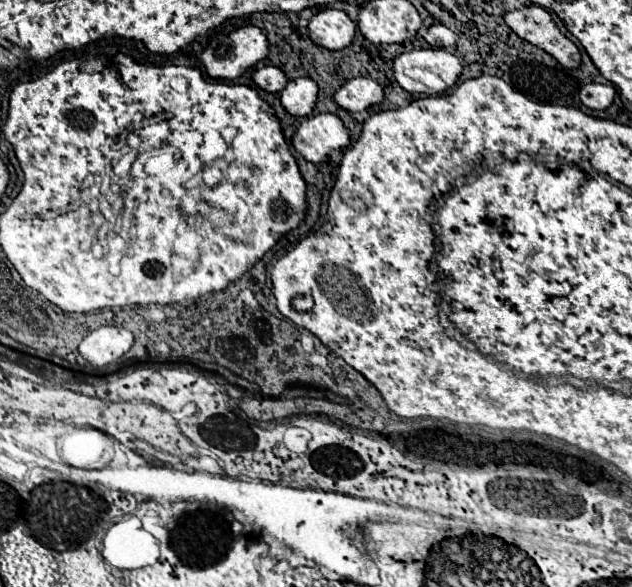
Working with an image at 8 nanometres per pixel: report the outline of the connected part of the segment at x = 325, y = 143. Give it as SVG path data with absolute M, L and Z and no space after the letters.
M315 114L299 124L291 144L307 162L319 164L331 150L349 146L349 132L335 114Z

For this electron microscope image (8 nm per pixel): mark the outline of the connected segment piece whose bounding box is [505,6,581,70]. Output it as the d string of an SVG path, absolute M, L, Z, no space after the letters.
M523 6L505 14L505 22L509 28L523 40L543 48L563 68L575 70L581 66L579 48L557 28L551 14L541 6Z

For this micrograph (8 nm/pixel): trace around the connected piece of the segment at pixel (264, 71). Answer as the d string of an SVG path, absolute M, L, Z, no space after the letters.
M263 66L253 72L253 82L265 92L281 92L287 84L287 76L275 66Z

